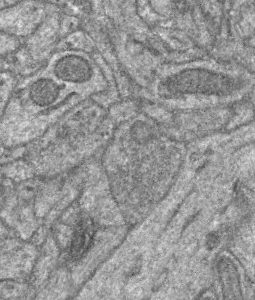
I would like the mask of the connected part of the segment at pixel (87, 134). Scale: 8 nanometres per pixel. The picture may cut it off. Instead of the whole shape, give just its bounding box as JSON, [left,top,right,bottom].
[23,96,140,179]

